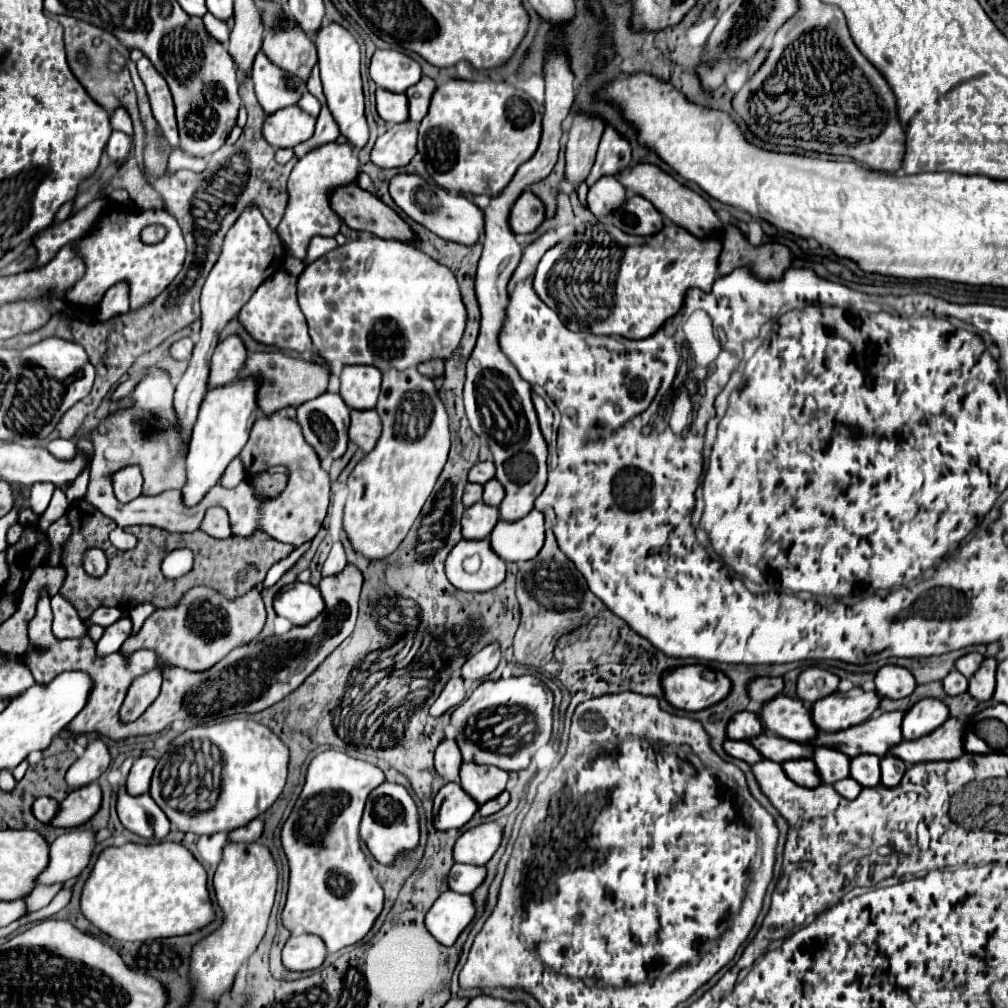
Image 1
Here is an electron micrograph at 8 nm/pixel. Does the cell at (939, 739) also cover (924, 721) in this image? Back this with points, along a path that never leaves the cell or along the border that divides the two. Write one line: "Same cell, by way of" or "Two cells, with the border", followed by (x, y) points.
Two cells, with the border (903, 739), (917, 741), (921, 737), (927, 737), (934, 730), (940, 729), (940, 726), (943, 726), (944, 722), (949, 720), (949, 717)

